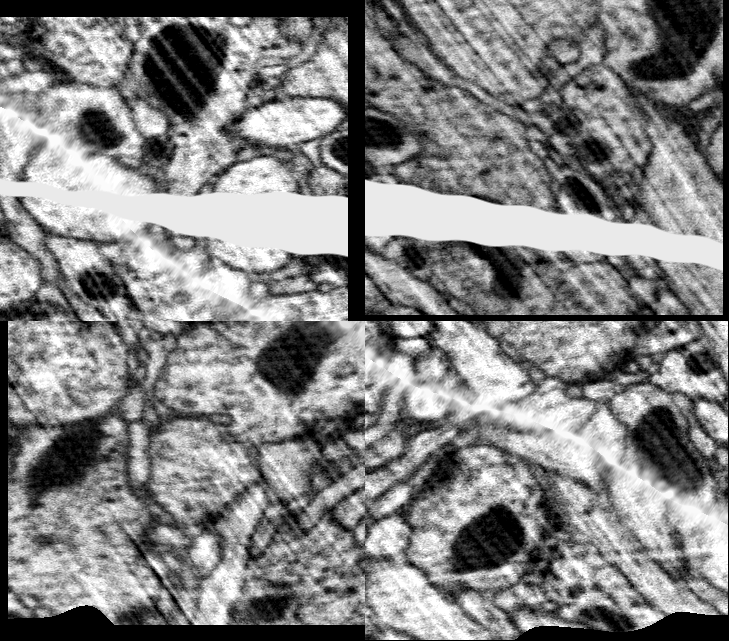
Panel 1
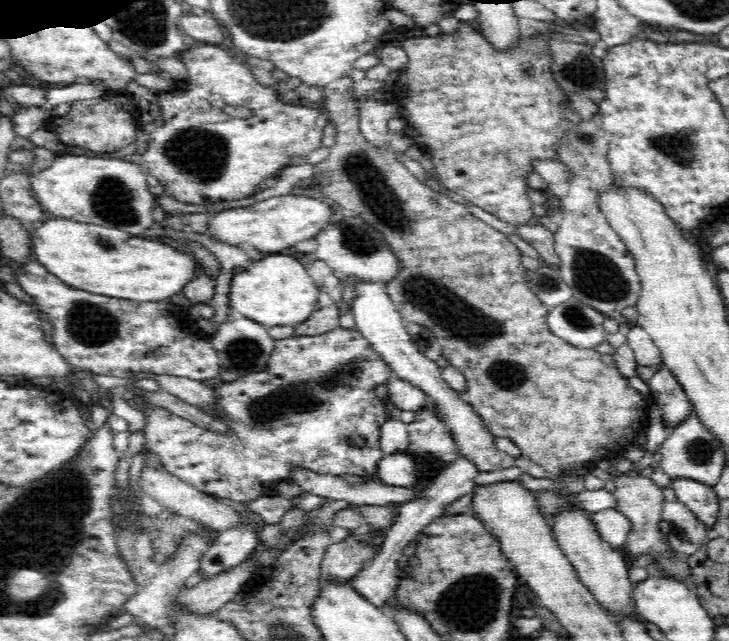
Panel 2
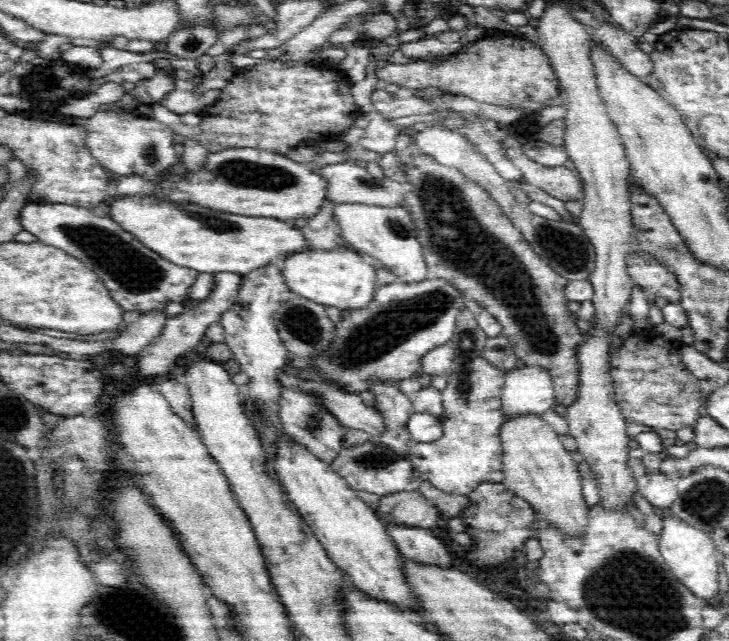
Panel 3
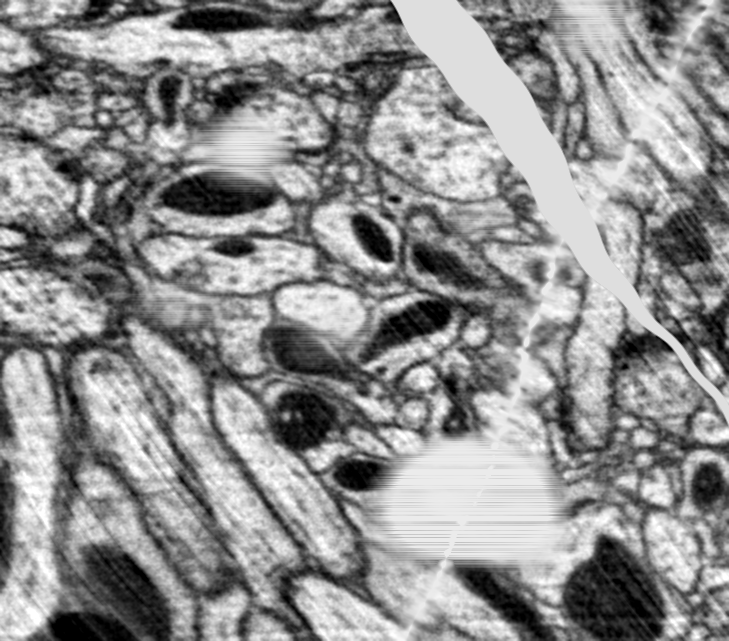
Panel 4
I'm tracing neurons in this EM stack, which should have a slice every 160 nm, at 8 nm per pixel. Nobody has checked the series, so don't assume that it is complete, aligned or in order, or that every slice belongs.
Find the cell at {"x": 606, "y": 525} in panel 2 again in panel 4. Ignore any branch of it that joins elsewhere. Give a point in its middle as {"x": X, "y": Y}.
{"x": 655, "y": 486}

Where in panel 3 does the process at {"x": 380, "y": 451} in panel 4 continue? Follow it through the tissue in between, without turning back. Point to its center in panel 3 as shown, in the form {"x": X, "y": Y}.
{"x": 352, "y": 412}

